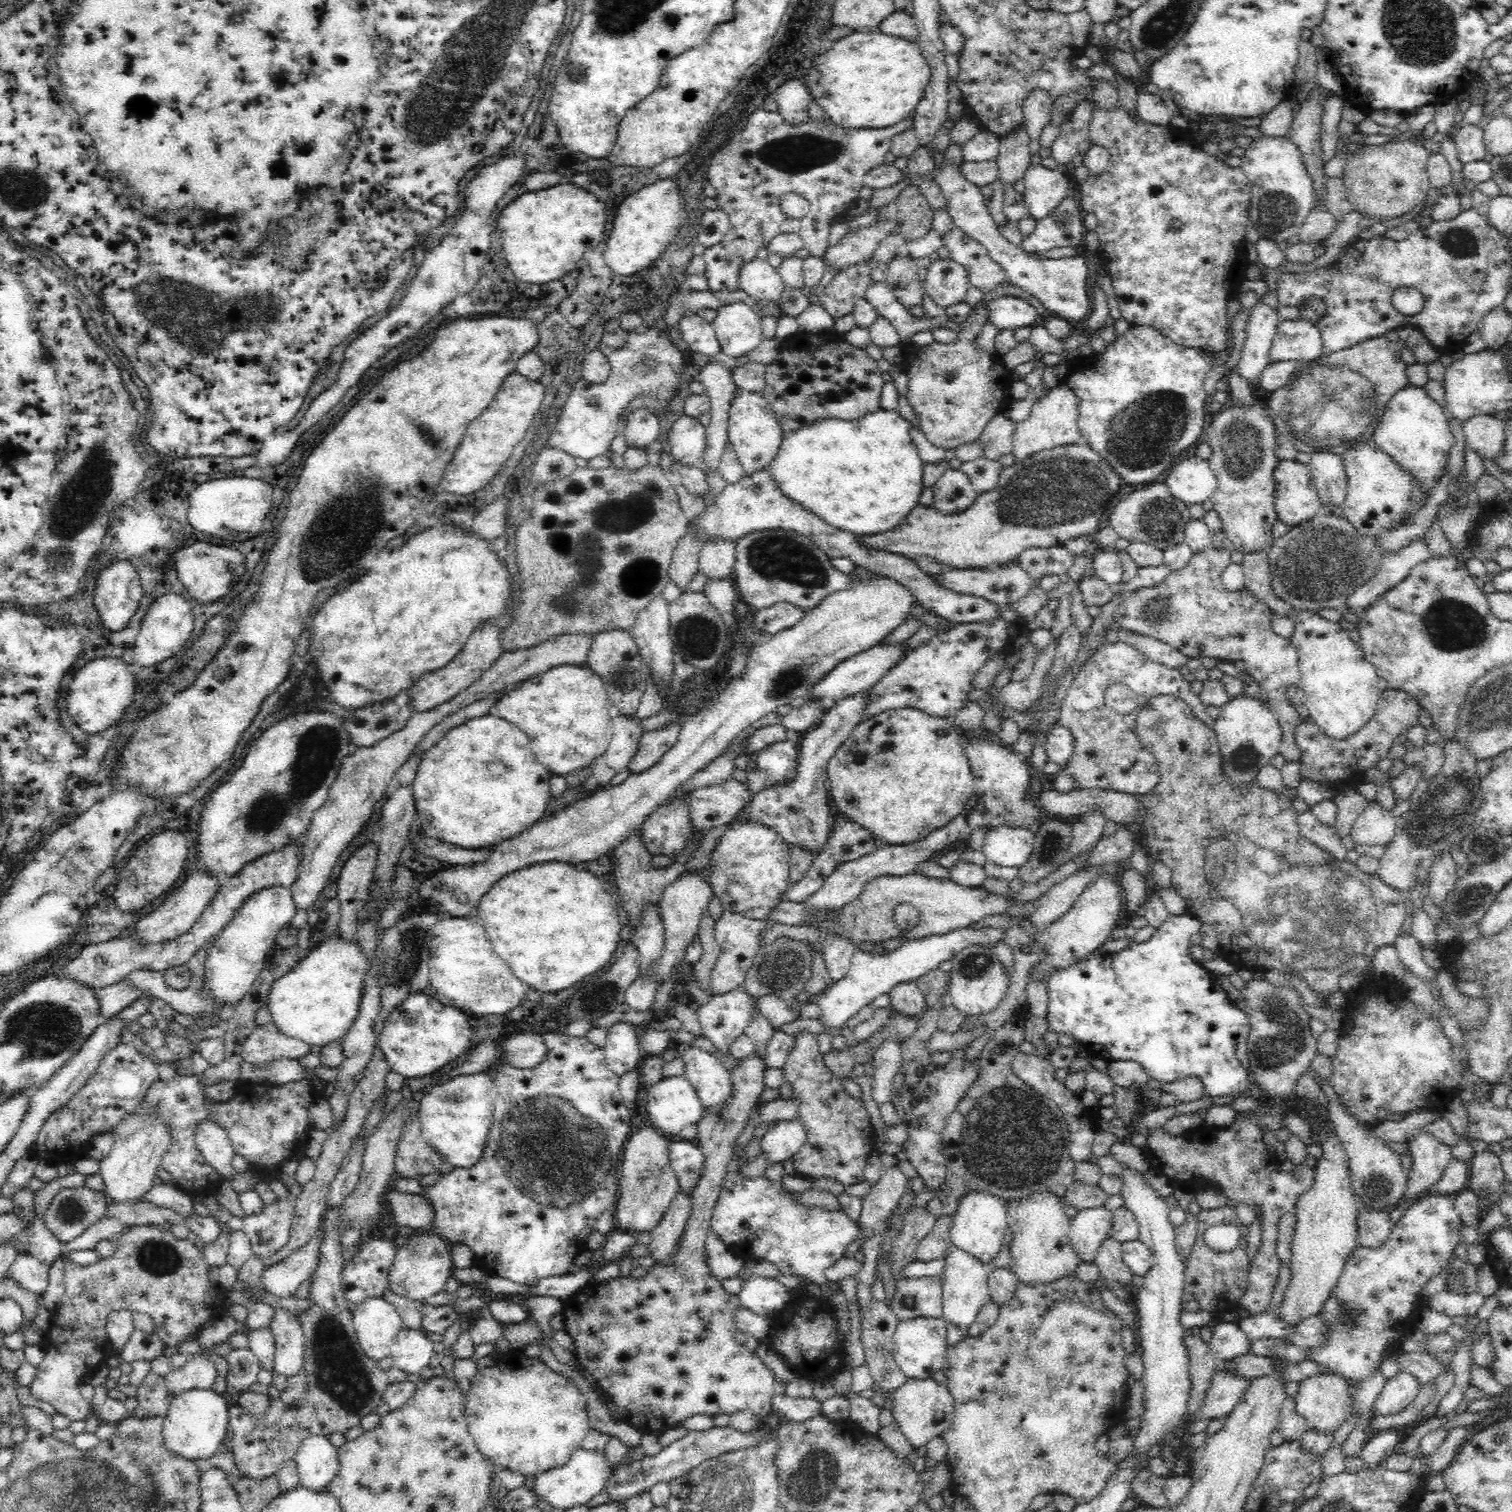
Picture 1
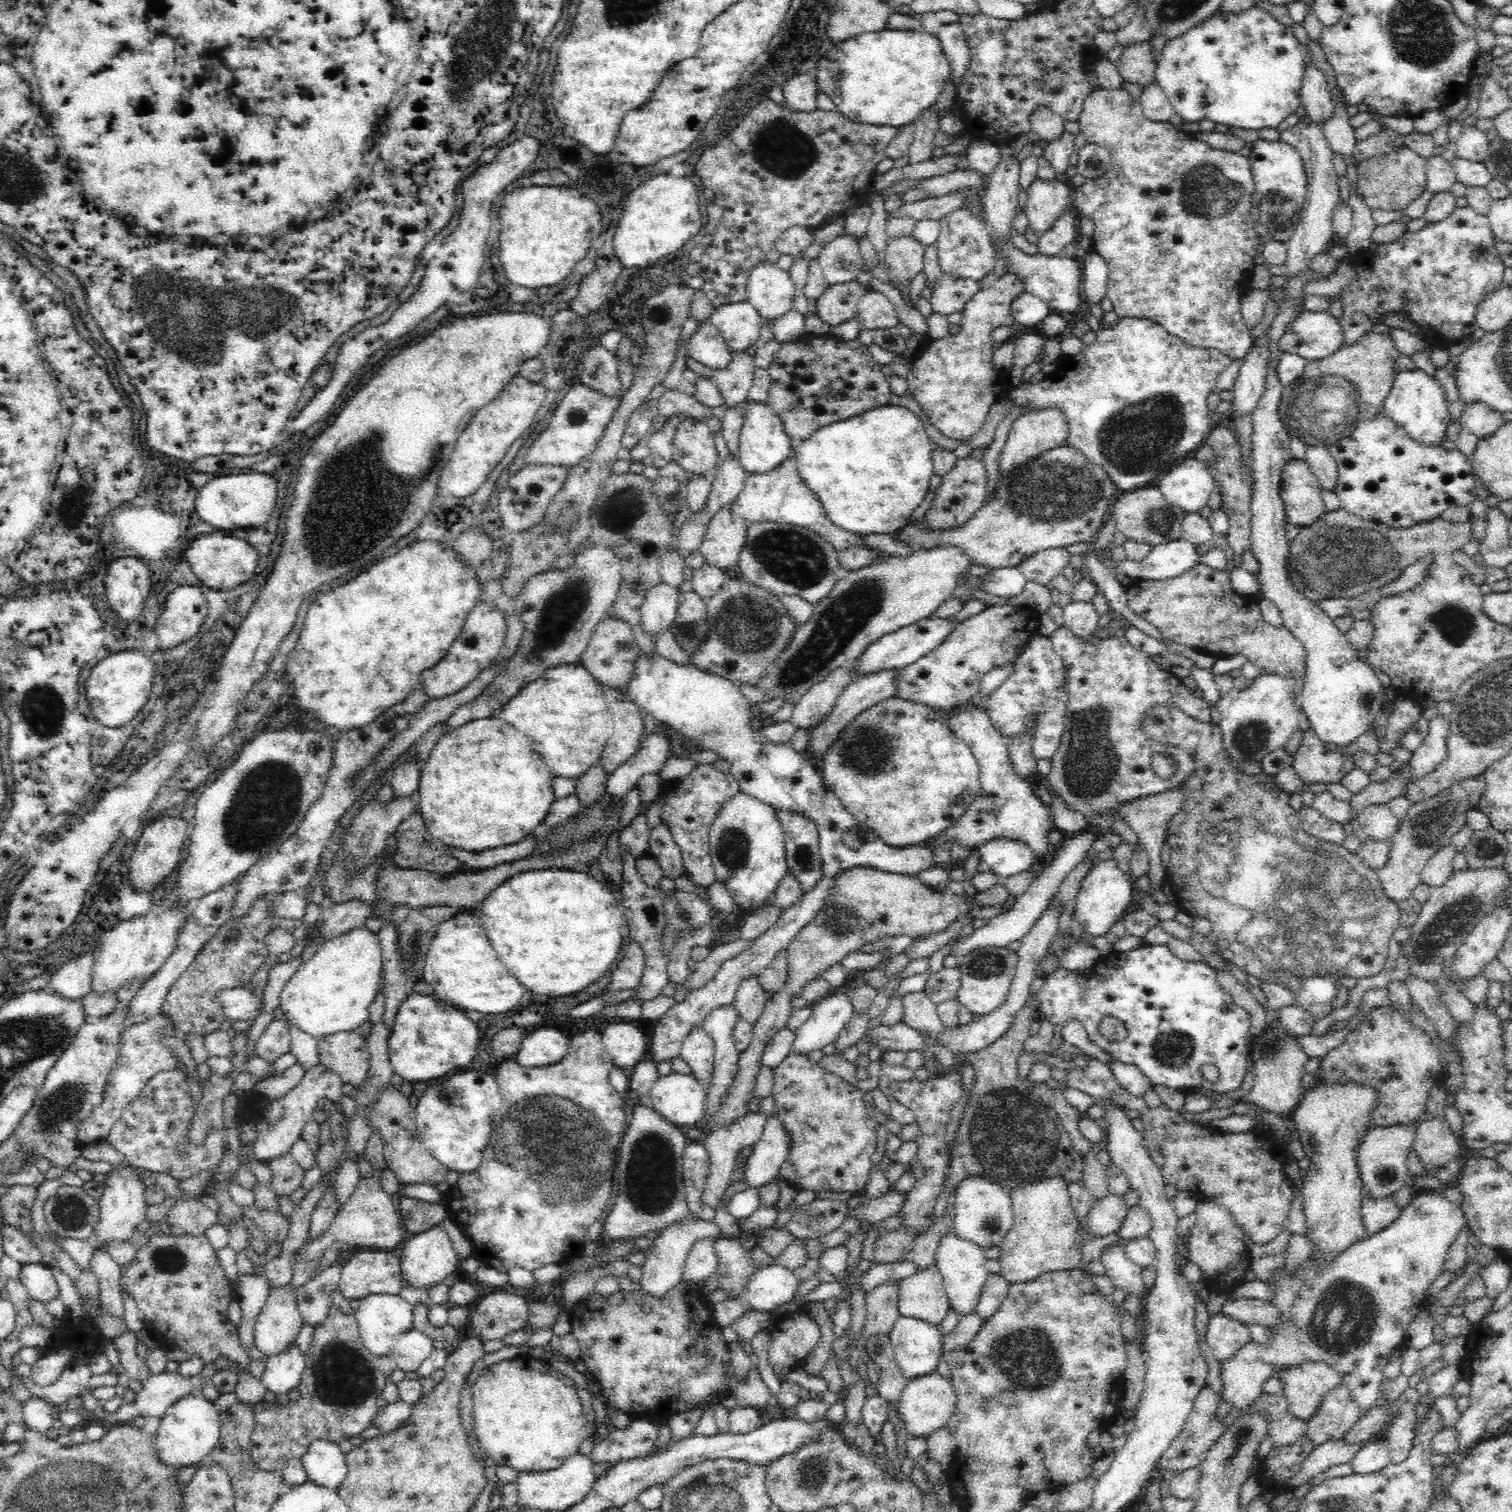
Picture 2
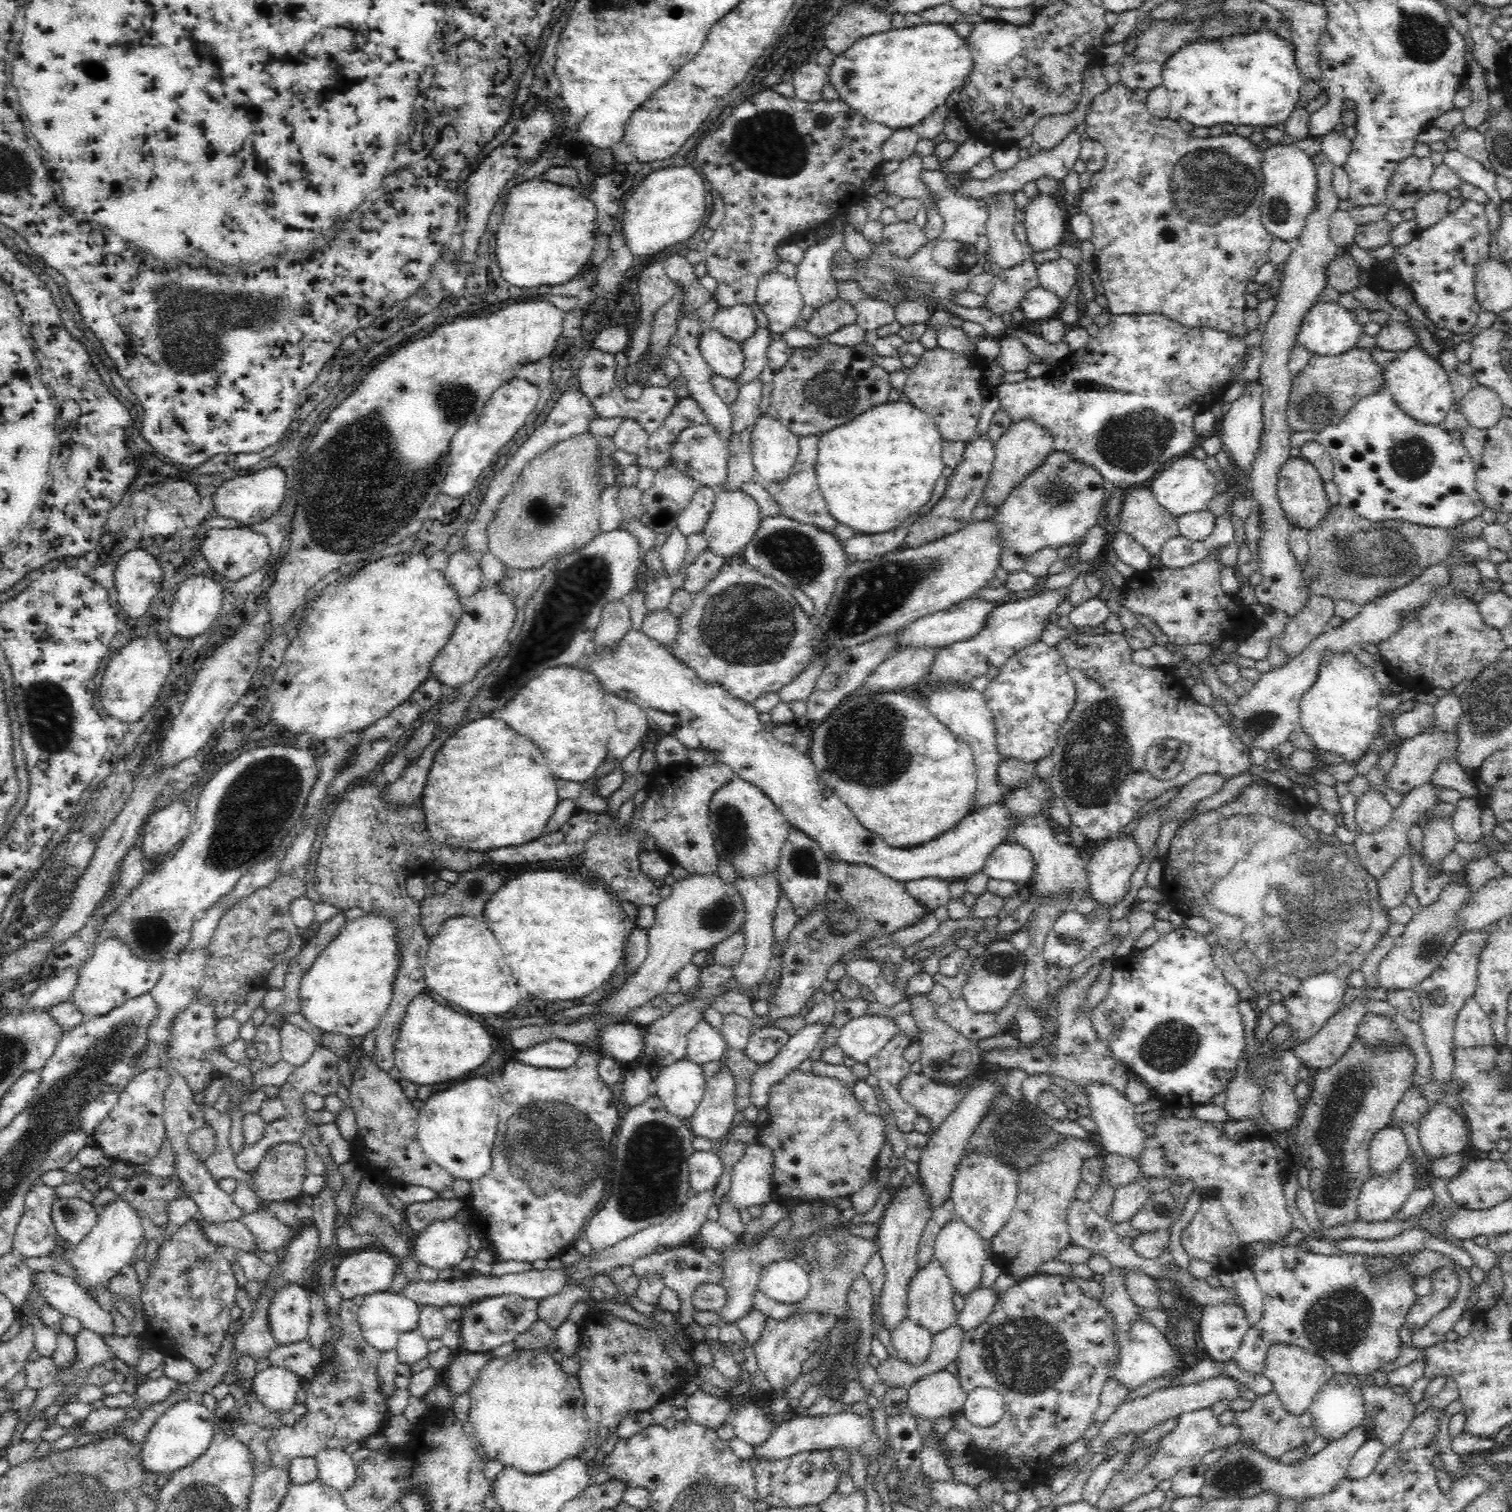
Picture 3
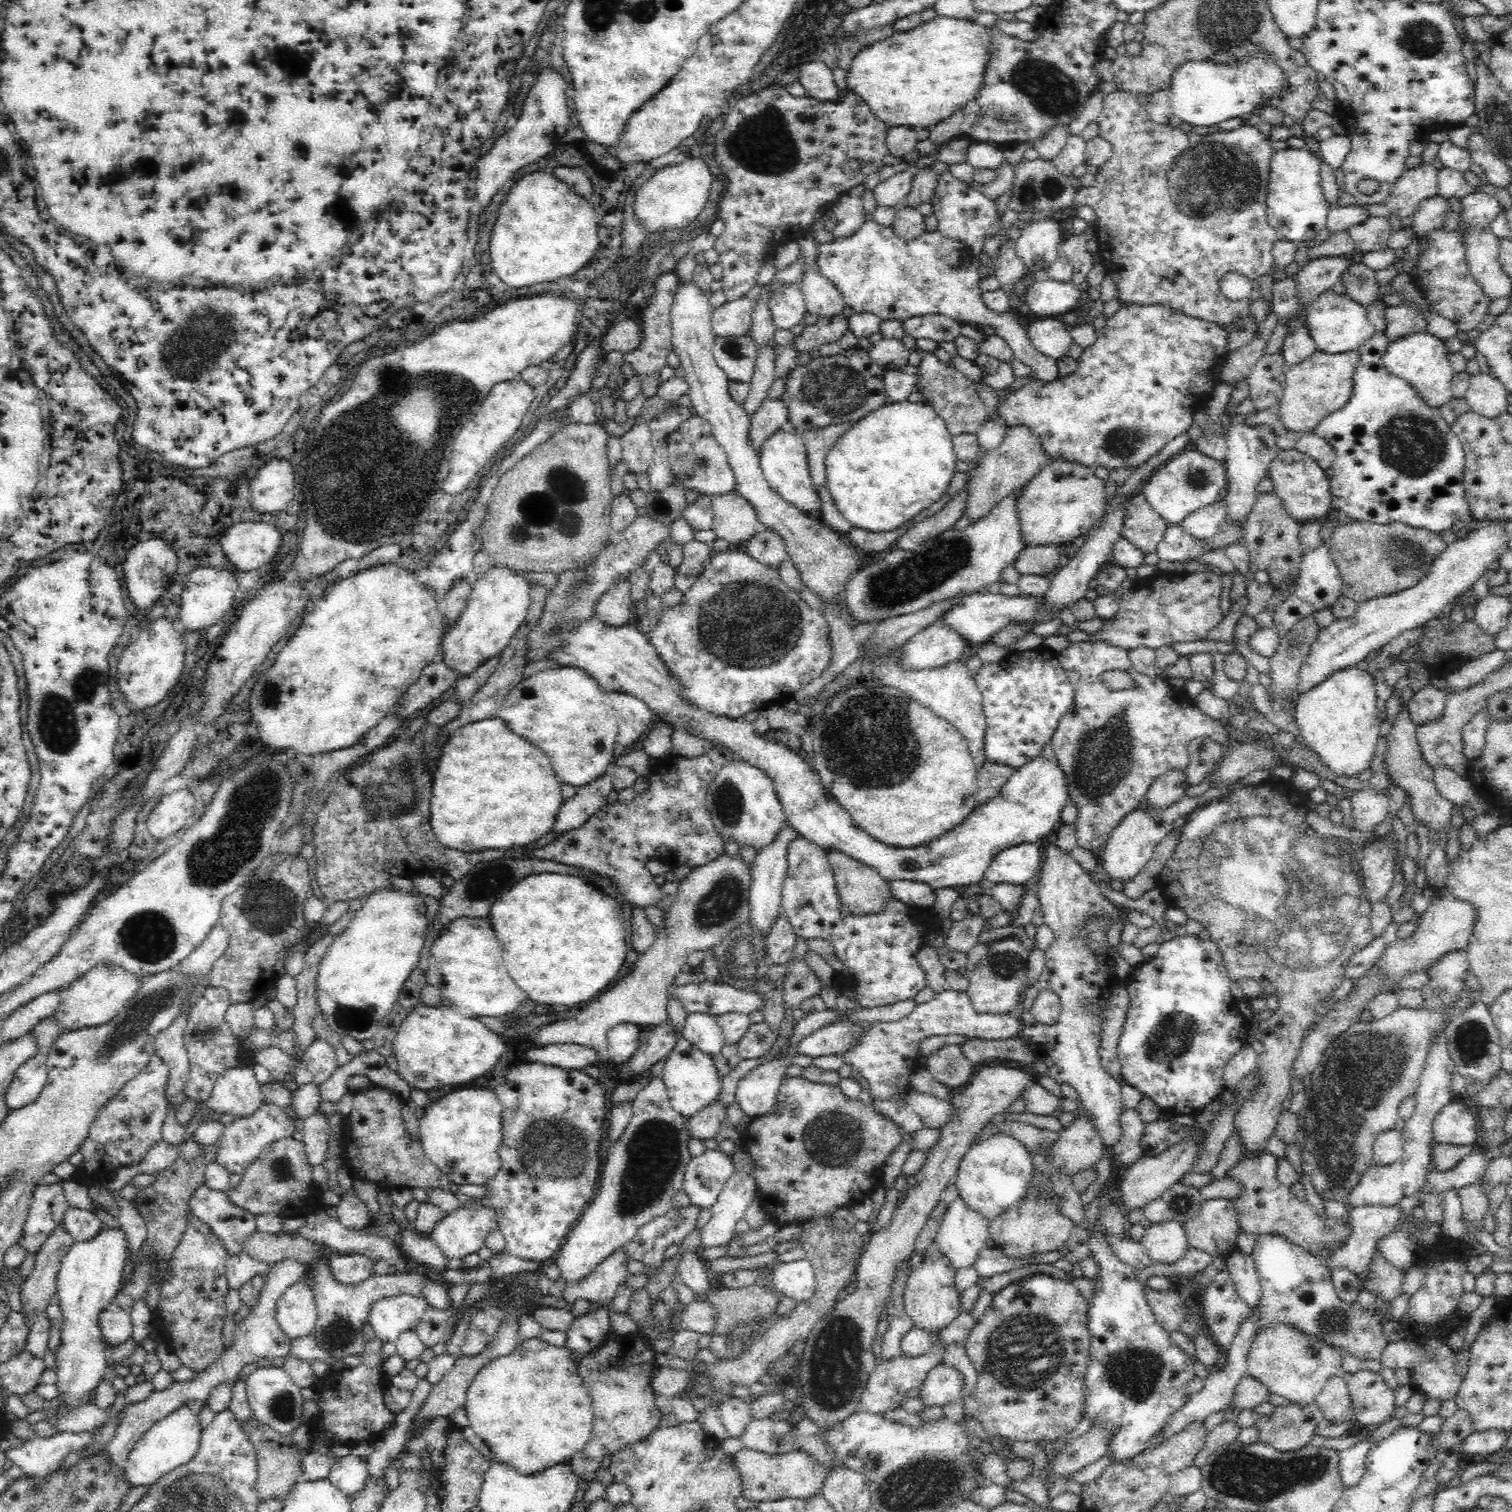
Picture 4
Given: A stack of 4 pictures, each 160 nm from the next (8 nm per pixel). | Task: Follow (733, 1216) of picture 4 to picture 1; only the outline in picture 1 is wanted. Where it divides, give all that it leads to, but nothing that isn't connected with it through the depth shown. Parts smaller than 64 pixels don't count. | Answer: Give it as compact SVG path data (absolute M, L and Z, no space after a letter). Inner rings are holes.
M793 1119L775 1123L761 1137L760 1150L764 1152L766 1166L782 1164L793 1158L805 1143L805 1132L801 1124Z

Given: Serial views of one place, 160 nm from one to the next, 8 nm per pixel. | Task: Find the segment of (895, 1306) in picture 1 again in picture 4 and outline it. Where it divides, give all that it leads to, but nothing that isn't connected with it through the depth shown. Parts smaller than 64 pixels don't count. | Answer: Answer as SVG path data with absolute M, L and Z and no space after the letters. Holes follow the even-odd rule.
M934 1246L925 1253L921 1264L908 1272L902 1297L904 1311L915 1328L924 1329L933 1334L948 1326L961 1313L961 1299L954 1283L956 1271L948 1255L944 1255Z

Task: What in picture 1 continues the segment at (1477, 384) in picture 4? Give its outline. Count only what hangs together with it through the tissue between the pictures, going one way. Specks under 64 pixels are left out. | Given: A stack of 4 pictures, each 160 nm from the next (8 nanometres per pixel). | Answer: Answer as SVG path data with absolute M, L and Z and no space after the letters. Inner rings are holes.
M1472 415L1463 420L1467 446L1483 458L1493 460L1501 451L1505 434L1504 420L1494 415Z

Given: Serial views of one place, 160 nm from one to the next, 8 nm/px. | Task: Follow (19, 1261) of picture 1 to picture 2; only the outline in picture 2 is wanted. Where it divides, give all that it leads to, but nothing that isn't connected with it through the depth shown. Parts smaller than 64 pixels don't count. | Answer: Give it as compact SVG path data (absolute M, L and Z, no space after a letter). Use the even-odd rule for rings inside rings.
M44 1262L23 1264L20 1280L28 1289L28 1294L37 1302L50 1303L59 1296L58 1284L52 1275L52 1270Z

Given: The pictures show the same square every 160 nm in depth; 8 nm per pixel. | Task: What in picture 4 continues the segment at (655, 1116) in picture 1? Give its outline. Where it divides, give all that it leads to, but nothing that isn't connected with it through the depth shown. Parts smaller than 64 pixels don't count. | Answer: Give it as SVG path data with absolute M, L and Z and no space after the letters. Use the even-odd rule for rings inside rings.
M672 1000L672 1002L667 1002L667 1011L670 1025L674 1029L676 1043L674 1043L672 1052L665 1058L666 1063L664 1064L662 1080L667 1089L670 1105L676 1112L687 1118L715 1104L719 1100L723 1087L721 1078L718 1076L716 1062L714 1062L715 1058L708 1052L694 1047L692 1043L683 1037L686 1015L683 1008L675 1000Z

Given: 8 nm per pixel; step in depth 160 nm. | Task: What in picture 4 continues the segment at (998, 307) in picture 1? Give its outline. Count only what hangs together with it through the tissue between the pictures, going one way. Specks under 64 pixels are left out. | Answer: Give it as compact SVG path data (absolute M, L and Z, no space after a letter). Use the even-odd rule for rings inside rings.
M1048 275L1037 277L1026 290L1022 302L1028 304L1032 312L1046 317L1060 317L1066 312L1074 310L1078 306L1078 300L1082 296L1082 287L1074 282L1054 280Z

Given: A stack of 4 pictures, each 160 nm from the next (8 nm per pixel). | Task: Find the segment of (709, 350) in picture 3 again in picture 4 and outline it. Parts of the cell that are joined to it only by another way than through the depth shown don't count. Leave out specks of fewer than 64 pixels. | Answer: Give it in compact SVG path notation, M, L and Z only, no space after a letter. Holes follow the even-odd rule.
M750 334L716 336L712 350L715 360L728 375L728 379L746 384L752 382L757 362L757 346Z

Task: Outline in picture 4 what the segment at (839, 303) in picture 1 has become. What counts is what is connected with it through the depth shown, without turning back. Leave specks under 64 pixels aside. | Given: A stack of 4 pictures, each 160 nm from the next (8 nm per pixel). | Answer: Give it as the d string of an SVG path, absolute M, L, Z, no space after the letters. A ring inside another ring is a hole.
M843 313L830 316L830 318L820 316L812 326L805 327L799 337L795 337L791 348L796 350L798 357L806 353L817 355L820 348L832 342L839 342L848 331L848 319Z

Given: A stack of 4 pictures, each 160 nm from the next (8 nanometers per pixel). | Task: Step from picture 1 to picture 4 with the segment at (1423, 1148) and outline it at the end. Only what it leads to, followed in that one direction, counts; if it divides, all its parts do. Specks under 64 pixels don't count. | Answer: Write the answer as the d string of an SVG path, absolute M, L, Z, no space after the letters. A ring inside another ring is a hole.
M1455 1099L1442 1108L1434 1118L1433 1142L1444 1142L1458 1146L1476 1146L1479 1141L1477 1112L1465 1099Z

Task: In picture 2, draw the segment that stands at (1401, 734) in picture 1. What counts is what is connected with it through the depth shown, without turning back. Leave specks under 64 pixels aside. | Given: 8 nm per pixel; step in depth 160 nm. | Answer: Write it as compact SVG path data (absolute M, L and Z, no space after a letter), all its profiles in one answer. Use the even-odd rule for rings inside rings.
M1309 728L1302 732L1300 746L1290 759L1290 763L1302 781L1325 787L1330 783L1340 783L1342 778L1355 767L1351 757L1344 754L1344 749L1344 747L1322 742L1312 732L1312 728Z

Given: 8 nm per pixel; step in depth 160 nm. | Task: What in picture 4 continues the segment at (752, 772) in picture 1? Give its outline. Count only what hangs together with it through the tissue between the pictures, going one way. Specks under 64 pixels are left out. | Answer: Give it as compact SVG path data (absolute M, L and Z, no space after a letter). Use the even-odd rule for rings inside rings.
M594 613L592 618L577 622L561 645L552 649L545 658L561 667L585 670L602 691L640 697L654 711L657 720L670 723L674 730L684 729L716 745L730 747L738 758L764 769L774 781L786 820L798 829L800 836L822 849L844 852L850 858L873 868L886 881L913 880L927 884L932 890L981 884L985 870L1001 850L1020 843L1040 844L1046 836L1050 836L1062 820L1062 808L1070 800L1068 775L1060 767L1058 759L1038 755L1017 768L992 800L977 806L953 830L923 845L908 848L888 846L866 834L854 823L842 805L824 790L814 769L790 747L758 734L743 717L732 719L689 708L681 700L680 687L668 675L650 641L633 625L612 626Z

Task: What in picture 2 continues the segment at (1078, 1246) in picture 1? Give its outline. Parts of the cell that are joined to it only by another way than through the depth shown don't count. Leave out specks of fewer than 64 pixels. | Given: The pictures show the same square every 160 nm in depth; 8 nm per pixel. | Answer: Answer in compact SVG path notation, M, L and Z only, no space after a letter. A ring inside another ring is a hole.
M1109 1193L1106 1198L1096 1201L1084 1221L1094 1233L1094 1238L1103 1237L1118 1232L1128 1210L1129 1206L1124 1195Z

